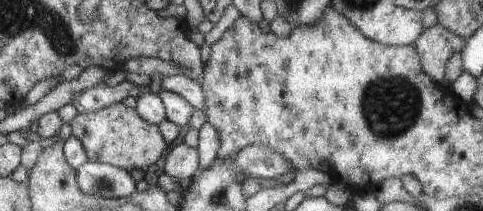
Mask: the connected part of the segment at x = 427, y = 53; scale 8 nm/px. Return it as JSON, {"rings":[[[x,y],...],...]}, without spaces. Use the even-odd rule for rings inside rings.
{"rings":[[[437,24],[427,27],[415,42],[415,48],[421,54],[422,66],[436,83],[443,83],[447,61],[453,53],[462,52],[466,40],[461,35]]]}

